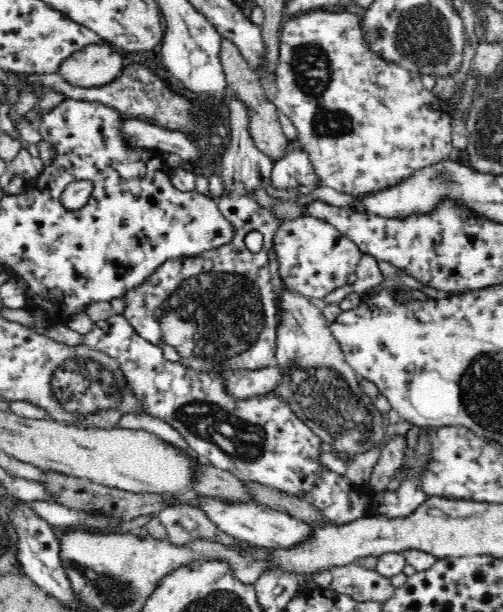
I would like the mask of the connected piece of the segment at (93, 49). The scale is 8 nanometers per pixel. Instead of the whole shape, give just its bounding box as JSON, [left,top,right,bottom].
[59,41,124,87]

